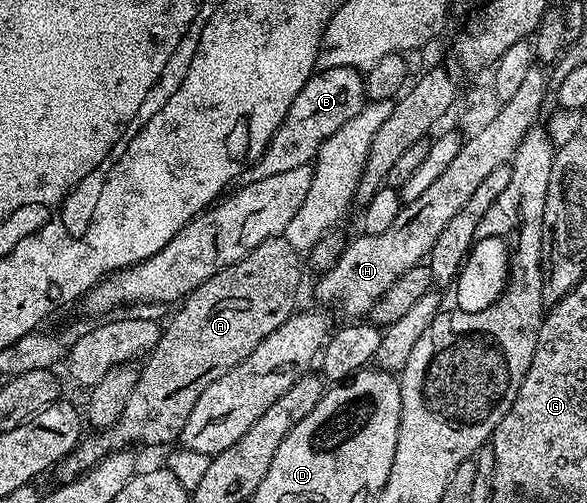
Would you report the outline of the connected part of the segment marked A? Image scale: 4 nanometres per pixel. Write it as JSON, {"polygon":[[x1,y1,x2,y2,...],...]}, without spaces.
{"polygon":[[266,239,244,259,213,273,213,277,189,292,178,304,179,312,168,321,167,327,165,323,157,345,142,360,143,367,138,368,137,385,126,402,125,413,121,413,119,420,111,426,91,433,95,435,84,434,80,438,77,446,54,468,53,475,59,478,58,482,73,482,97,466,106,455,130,448,130,443,148,443,151,447,158,443,174,444,185,429,185,421,189,421,189,413,193,413,193,405,197,405,197,397,201,397,201,393,205,393,205,389,209,389,213,381,225,377,229,369,245,361,245,357,249,357,249,353,253,353,253,349,257,349,257,345,261,345,261,341,265,341,265,337,269,337,269,333,273,333,277,325,295,314,295,298,299,295,299,282,303,279,299,259,300,252,289,245,287,239]]}

